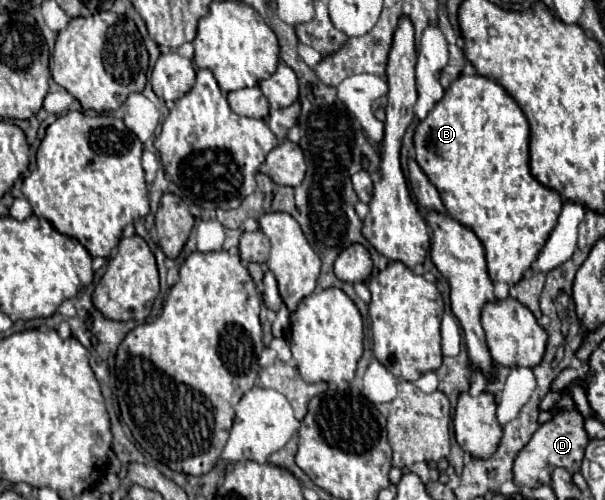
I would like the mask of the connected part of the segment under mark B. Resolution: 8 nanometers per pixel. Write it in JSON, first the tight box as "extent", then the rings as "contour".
{"extent":[414,74,562,286],"contour":[[[462,74],[458,80],[454,80],[444,92],[444,98],[414,130],[416,162],[438,188],[446,212],[460,224],[468,226],[482,242],[490,280],[506,282],[510,286],[514,286],[532,266],[550,232],[554,230],[562,210],[560,194],[542,186],[530,172],[528,136],[528,120],[516,100],[500,84],[478,74]]]}

